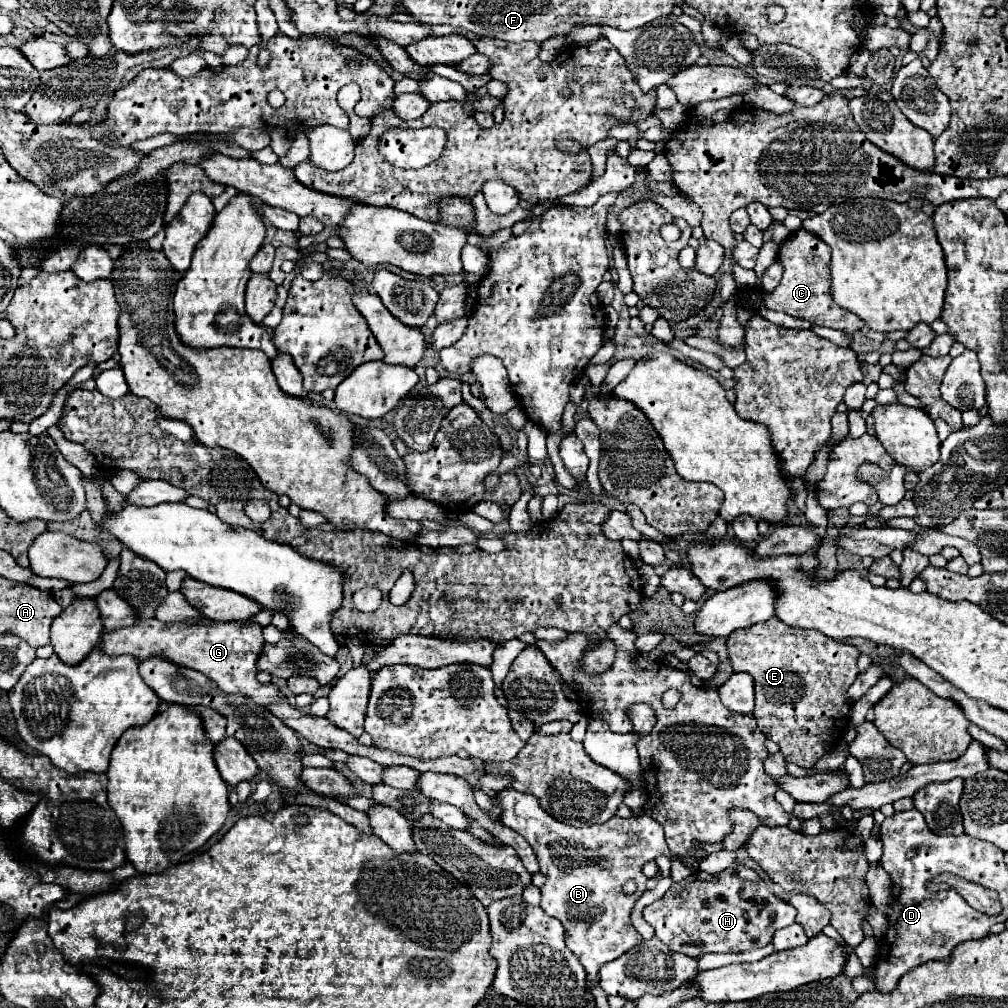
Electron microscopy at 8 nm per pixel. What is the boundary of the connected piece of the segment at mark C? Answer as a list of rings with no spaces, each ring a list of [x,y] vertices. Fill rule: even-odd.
[[[798,231],[796,235],[790,235],[790,239],[786,239],[782,243],[780,253],[778,253],[778,261],[784,267],[784,275],[782,275],[780,285],[772,293],[764,293],[760,289],[740,289],[736,293],[738,307],[744,307],[744,309],[750,309],[756,313],[758,307],[762,303],[766,303],[768,309],[782,311],[792,317],[802,317],[810,323],[838,329],[844,333],[854,333],[864,327],[864,323],[856,315],[838,307],[830,295],[830,271],[828,271],[830,247],[824,241],[820,241],[818,237],[814,237],[806,231]]]

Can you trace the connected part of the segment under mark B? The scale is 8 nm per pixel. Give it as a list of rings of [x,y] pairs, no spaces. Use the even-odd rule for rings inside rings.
[[[504,789],[496,799],[502,807],[502,823],[530,843],[538,857],[540,871],[546,875],[540,887],[540,907],[564,925],[566,945],[586,969],[586,985],[598,985],[600,967],[642,941],[642,935],[630,923],[630,911],[646,889],[646,877],[642,873],[644,863],[660,855],[672,857],[664,839],[664,829],[646,815],[630,819],[614,815],[602,825],[572,827],[542,811],[534,795]],[[626,881],[636,883],[632,895],[626,895],[622,889]]]

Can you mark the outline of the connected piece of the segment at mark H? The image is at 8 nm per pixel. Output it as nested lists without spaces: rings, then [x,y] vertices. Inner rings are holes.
[[[738,863],[718,875],[700,871],[688,879],[682,879],[680,883],[674,883],[662,899],[644,909],[644,919],[654,927],[656,937],[674,951],[690,957],[698,957],[702,953],[742,953],[752,947],[764,947],[768,943],[766,933],[770,931],[774,937],[774,931],[792,925],[794,917],[796,911],[792,905],[778,899],[752,869]]]

